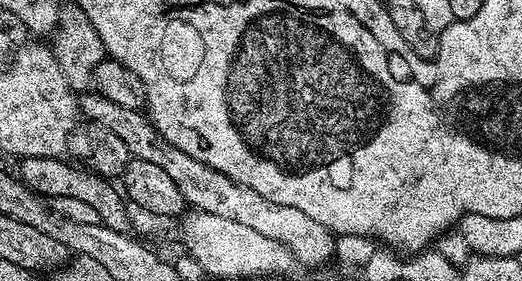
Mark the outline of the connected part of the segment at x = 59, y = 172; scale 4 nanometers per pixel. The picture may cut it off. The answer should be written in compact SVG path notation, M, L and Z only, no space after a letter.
M30 156L19 159L18 177L25 186L29 186L36 194L45 200L58 196L71 196L73 200L83 200L85 204L97 210L100 223L106 228L114 228L114 232L129 233L128 210L130 206L122 197L121 191L116 190L111 181L103 178L101 174L94 174L83 165L71 166L64 158L51 158L50 156Z

